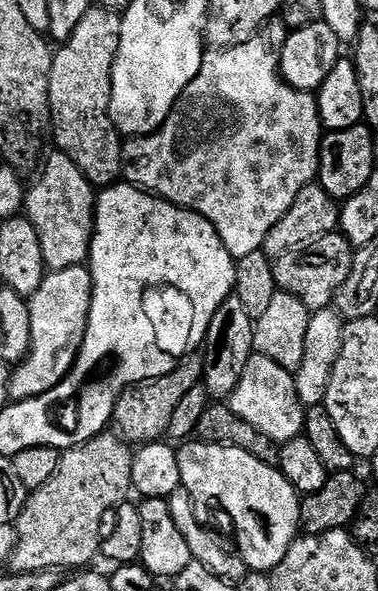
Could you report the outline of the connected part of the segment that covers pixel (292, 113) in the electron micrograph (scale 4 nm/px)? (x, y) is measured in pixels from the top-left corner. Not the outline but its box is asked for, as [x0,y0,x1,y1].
[122,21,324,260]

